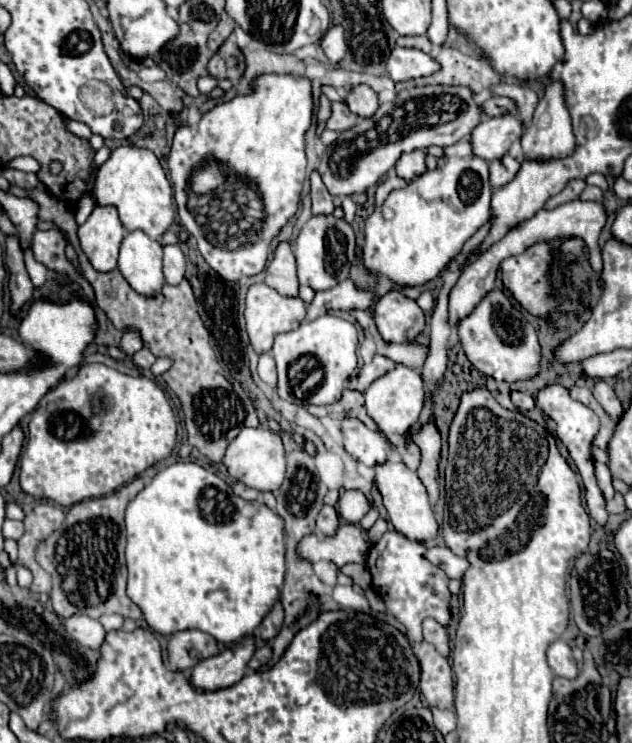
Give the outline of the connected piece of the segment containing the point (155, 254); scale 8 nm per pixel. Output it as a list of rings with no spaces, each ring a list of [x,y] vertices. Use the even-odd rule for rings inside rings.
[[[142,231],[126,233],[120,245],[118,269],[142,295],[158,295],[164,285],[162,275],[162,245]]]

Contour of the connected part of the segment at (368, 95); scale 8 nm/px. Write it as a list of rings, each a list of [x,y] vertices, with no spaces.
[[[354,85],[348,89],[344,103],[352,113],[360,117],[372,117],[378,109],[378,95],[368,85]]]

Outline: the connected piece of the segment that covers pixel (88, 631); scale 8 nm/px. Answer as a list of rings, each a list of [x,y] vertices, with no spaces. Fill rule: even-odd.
[[[76,613],[76,617],[64,619],[64,627],[68,629],[68,635],[74,641],[78,641],[80,645],[90,647],[90,649],[98,649],[106,635],[100,621],[96,621],[92,617],[84,617],[82,613]]]

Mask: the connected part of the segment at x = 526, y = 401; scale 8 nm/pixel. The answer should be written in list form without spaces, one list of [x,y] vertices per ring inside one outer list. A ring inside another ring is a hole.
[[[514,391],[512,393],[512,401],[514,401],[514,405],[520,411],[530,411],[535,406],[533,397],[528,393],[520,391]]]

